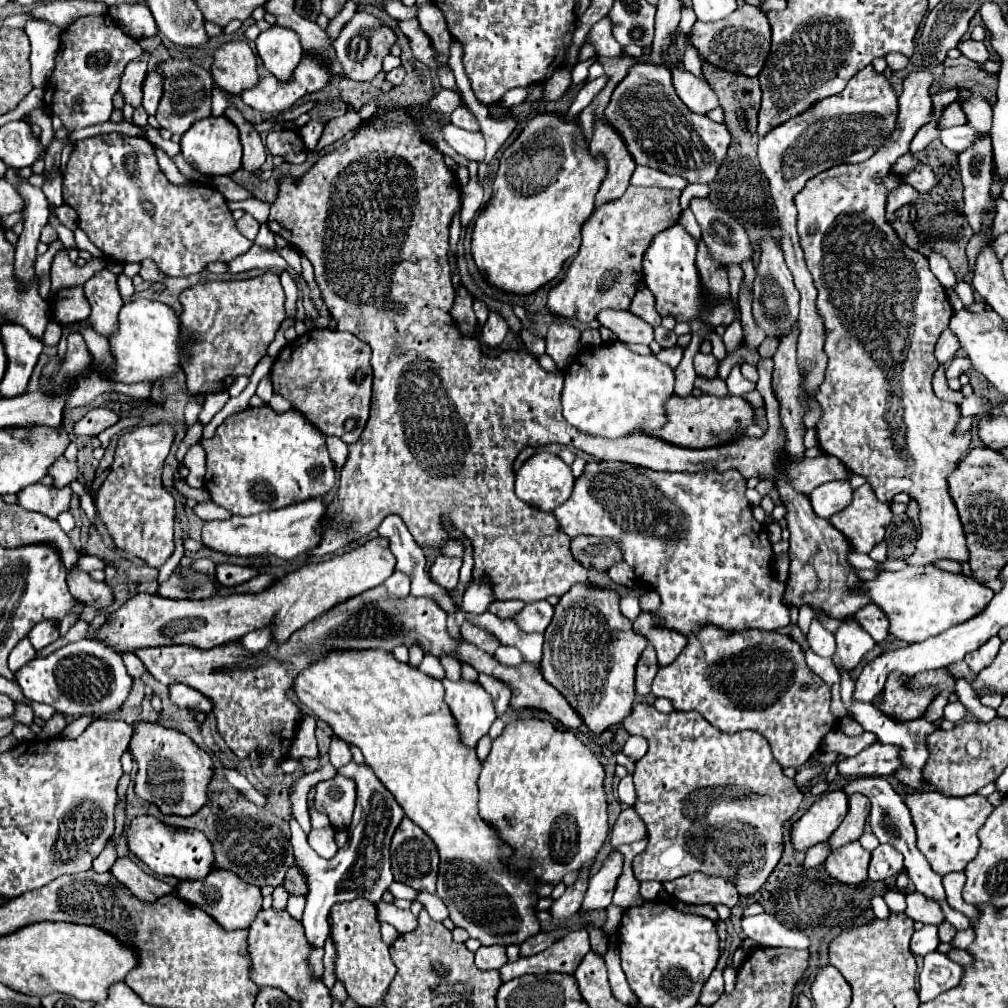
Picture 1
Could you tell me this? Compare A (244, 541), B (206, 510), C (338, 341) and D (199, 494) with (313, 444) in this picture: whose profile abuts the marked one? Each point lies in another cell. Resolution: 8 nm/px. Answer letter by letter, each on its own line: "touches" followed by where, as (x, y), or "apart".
A: touches (278, 508)
B: touches (221, 506)
C: touches (309, 421)
D: touches (207, 492)

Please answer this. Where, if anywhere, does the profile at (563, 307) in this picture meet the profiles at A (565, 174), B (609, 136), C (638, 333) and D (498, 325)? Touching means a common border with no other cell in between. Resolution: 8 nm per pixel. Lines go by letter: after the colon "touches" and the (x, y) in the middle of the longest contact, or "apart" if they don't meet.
A: touches (580, 232)
B: touches (615, 199)
C: touches (610, 309)
D: apart

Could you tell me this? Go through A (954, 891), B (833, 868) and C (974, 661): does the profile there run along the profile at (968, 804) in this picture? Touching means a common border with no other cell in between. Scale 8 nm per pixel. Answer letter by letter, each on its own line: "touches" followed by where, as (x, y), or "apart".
A: touches (952, 871)
B: apart
C: apart

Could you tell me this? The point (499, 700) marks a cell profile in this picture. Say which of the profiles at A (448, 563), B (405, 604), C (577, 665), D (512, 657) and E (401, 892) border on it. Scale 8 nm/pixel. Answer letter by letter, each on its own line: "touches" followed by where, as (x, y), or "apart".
A: apart
B: touches (501, 682)
C: apart
D: apart
E: apart

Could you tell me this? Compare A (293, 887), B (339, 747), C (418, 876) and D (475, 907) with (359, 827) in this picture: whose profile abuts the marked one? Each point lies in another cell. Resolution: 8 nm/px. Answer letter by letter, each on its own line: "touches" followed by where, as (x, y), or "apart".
A: touches (303, 878)
B: touches (345, 765)
C: touches (389, 849)
D: touches (386, 788)

